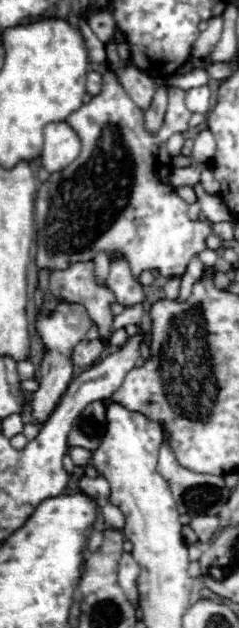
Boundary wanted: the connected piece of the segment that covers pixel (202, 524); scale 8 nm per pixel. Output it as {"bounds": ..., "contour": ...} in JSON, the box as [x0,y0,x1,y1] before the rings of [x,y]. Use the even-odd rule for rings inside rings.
{"bounds":[191,515,221,543],"contour":[[[197,515],[197,517],[193,519],[193,523],[191,523],[191,529],[197,533],[197,537],[199,537],[201,543],[207,543],[207,541],[211,541],[211,537],[213,537],[215,531],[219,529],[219,525],[221,525],[219,517]]]}

